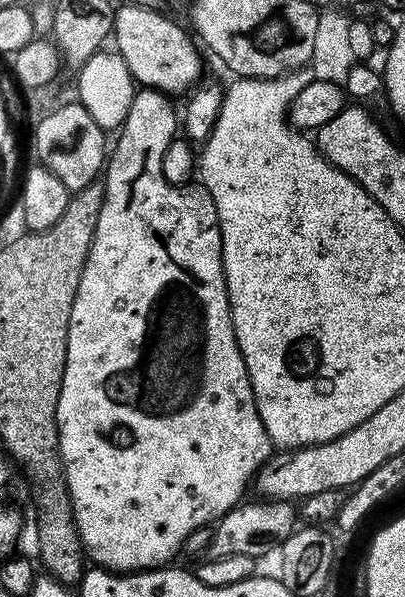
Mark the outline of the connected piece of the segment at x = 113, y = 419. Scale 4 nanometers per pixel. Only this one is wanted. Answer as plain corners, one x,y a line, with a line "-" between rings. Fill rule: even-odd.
147,87
137,88
134,103
130,103
130,111
118,130
120,138
113,149
111,146
106,161
106,176
103,178
102,215
98,215
98,227
94,231
90,255
86,259
86,267
78,283
78,295
70,311
68,354
56,416
60,432
60,458
64,461
64,478
72,500
72,518
80,536
80,544
93,566
121,575
167,566
171,562
168,560
184,544
189,544
193,533
219,521
235,505
245,500
244,492
250,489
256,474
274,453
272,440
268,438
266,427
258,415
246,363
234,335
224,278
222,235
214,199
210,199
202,187
192,189
171,185
162,175
162,155
166,155
166,147
178,133
178,109
168,101
171,101
169,94

